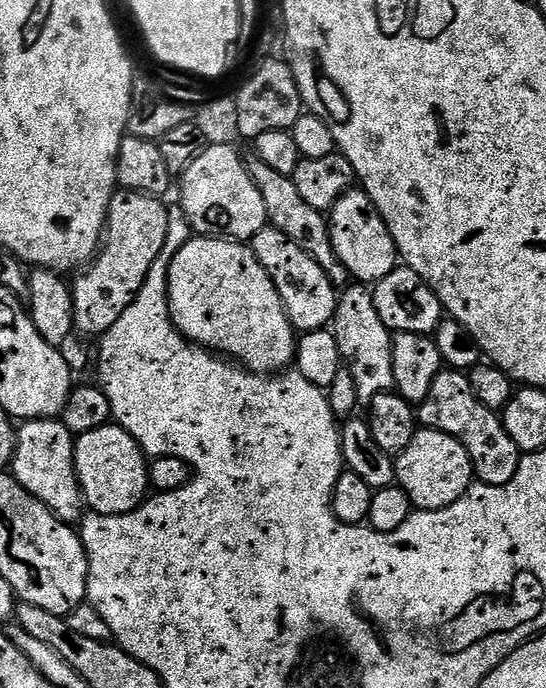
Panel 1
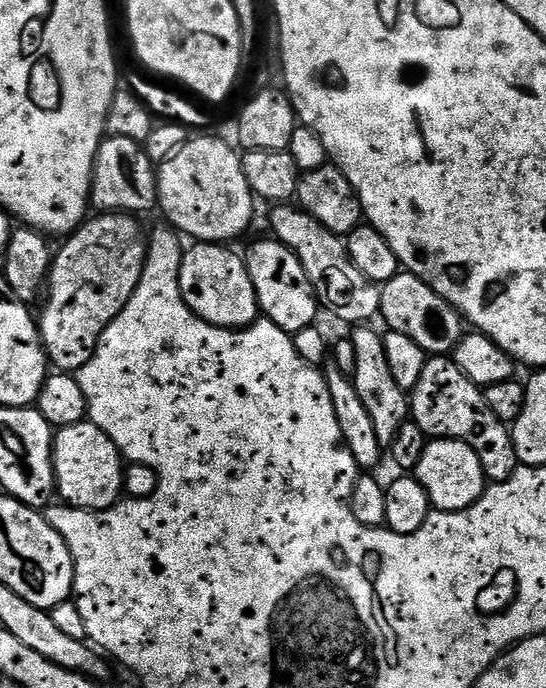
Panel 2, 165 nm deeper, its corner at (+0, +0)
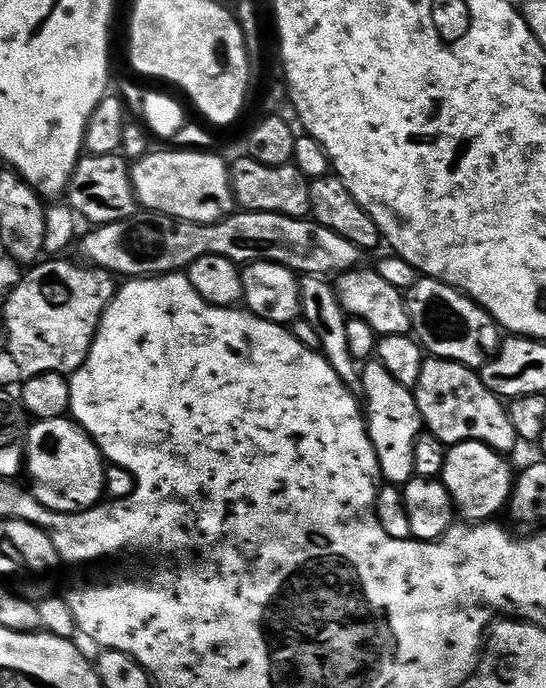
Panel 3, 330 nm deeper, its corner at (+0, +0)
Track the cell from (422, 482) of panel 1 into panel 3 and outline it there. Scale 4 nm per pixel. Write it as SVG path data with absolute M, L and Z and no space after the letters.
M462 442L448 448L443 482L452 499L453 509L465 521L488 522L500 511L505 511L514 487L514 471L505 457L482 442Z

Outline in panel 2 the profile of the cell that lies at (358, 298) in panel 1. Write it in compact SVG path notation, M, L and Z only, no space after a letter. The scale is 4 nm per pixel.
M360 326L351 333L354 354L356 355L356 371L354 383L366 410L370 410L370 420L374 422L374 430L378 434L378 442L382 446L391 446L398 430L409 419L410 396L405 389L394 382L394 374L390 374L390 362L386 362L384 337L372 326Z

